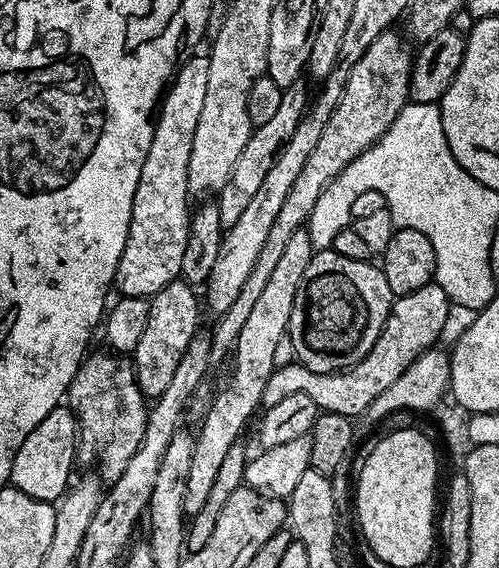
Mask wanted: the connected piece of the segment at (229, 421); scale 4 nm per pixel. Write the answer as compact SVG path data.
M300 229L290 236L286 248L282 251L282 256L278 259L278 264L274 267L274 272L270 275L270 280L266 283L266 288L258 296L254 303L254 309L250 311L250 316L246 319L246 325L242 327L242 332L238 332L236 347L230 356L230 366L232 362L232 375L228 378L228 383L224 387L217 389L208 406L207 413L204 414L200 425L200 435L197 433L194 438L194 456L190 460L190 476L186 480L186 496L184 497L184 513L191 516L201 511L206 504L213 488L214 480L218 477L218 468L222 468L222 460L226 460L226 452L234 448L241 441L240 433L248 426L248 421L255 416L256 410L261 409L260 401L262 392L266 392L266 380L276 370L274 364L274 351L282 340L282 336L287 334L290 324L290 312L294 312L294 300L298 296L298 288L302 284L302 276L306 268L312 262L312 241L308 235L307 229Z

